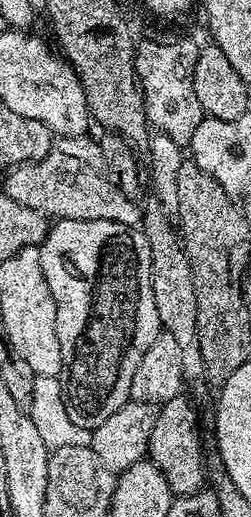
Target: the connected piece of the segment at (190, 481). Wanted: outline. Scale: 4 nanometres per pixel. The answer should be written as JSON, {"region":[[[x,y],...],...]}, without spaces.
{"region":[[[181,396],[163,403],[159,407],[154,424],[154,432],[150,432],[150,444],[147,457],[166,476],[166,484],[172,489],[173,495],[188,495],[203,491],[206,486],[206,449],[200,439],[200,422],[196,419],[196,410],[187,396]]]}

